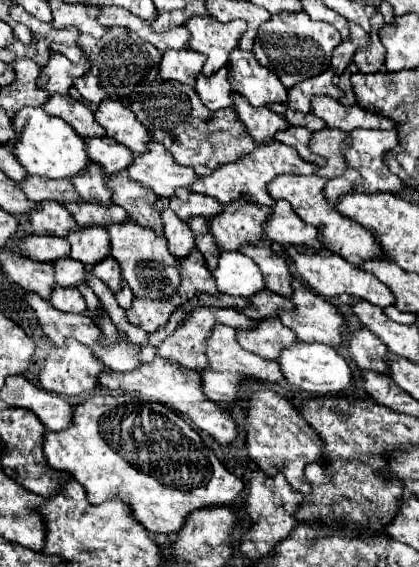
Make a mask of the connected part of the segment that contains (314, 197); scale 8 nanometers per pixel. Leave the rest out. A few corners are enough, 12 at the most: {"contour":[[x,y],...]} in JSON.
{"contour":[[276,176],[274,200],[318,230],[322,246],[362,266],[382,258],[370,232],[324,198],[326,178]]}

